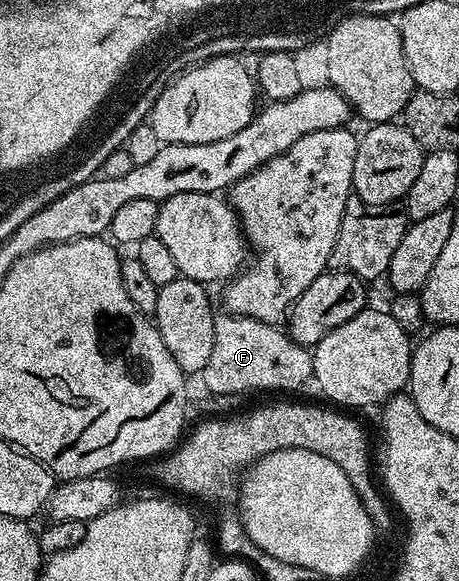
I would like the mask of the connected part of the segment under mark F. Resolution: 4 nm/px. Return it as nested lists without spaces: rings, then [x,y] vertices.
[[[215,314],[211,356],[200,380],[216,395],[236,395],[257,388],[264,391],[290,391],[313,378],[313,354],[296,344],[279,326],[234,314]]]

